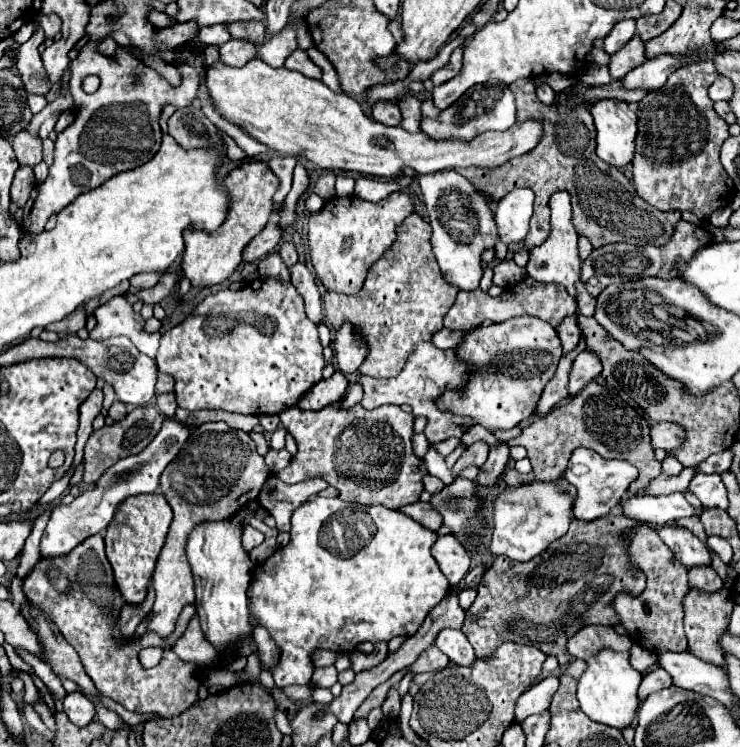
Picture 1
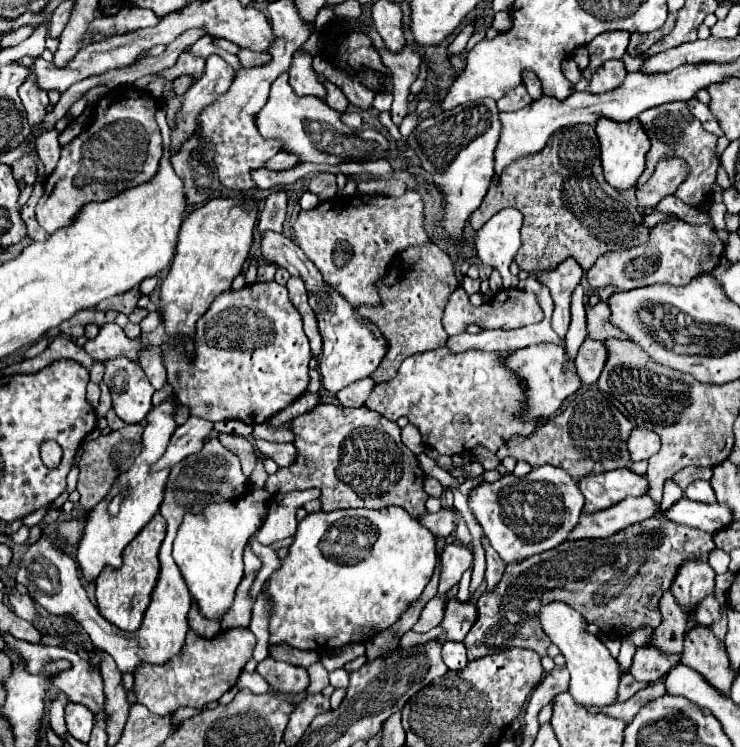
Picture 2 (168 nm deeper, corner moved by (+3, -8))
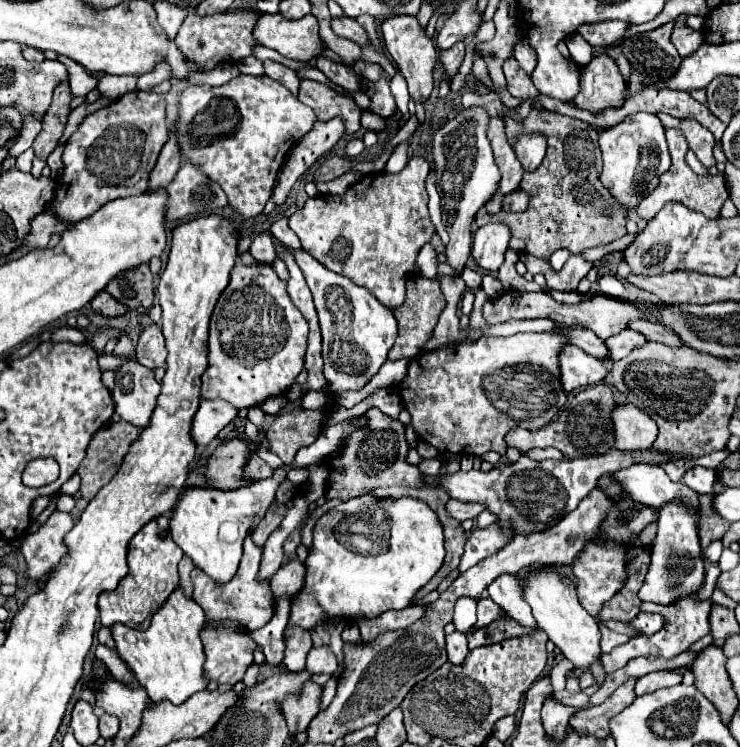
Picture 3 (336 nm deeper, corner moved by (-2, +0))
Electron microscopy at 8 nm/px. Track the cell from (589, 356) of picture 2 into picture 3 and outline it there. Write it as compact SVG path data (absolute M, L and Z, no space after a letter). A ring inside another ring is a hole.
M625 329L625 331L621 331L619 335L609 337L605 343L607 343L607 347L609 347L611 359L613 359L613 361L619 361L619 359L627 357L635 347L641 347L643 343L647 343L647 339L645 339L641 333L633 331L633 329Z

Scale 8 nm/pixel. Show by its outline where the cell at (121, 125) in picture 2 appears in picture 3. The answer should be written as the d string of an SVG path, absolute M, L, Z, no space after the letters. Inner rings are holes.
M133 91L117 99L109 107L103 107L97 113L87 115L81 123L81 129L77 129L65 143L63 171L59 179L61 189L57 189L55 199L51 203L53 211L59 215L59 219L65 219L67 223L77 223L81 219L91 217L99 207L103 207L109 201L145 193L149 173L153 171L155 161L163 145L167 143L167 139L169 139L169 129L165 123L165 97L163 95Z

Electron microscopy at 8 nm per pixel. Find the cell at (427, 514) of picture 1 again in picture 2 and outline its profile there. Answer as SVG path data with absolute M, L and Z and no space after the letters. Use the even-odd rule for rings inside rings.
M440 509L438 513L424 513L418 521L426 525L436 537L448 537L456 527L456 517L452 509Z

